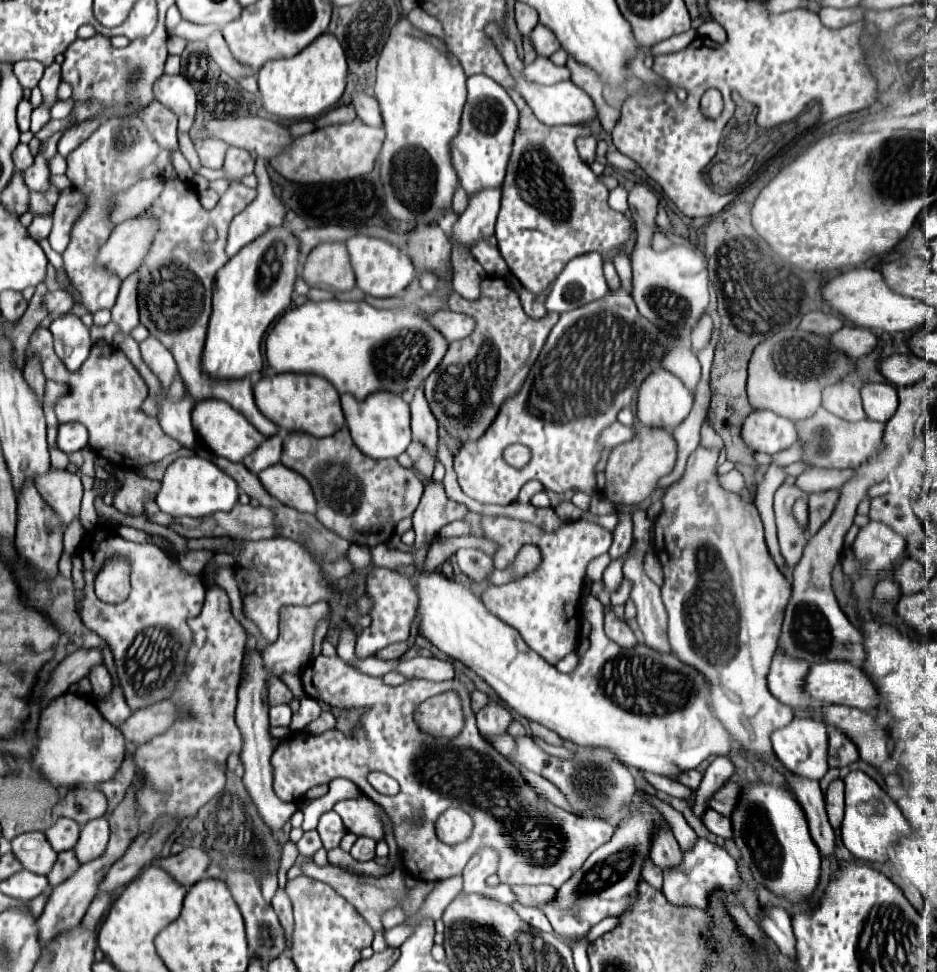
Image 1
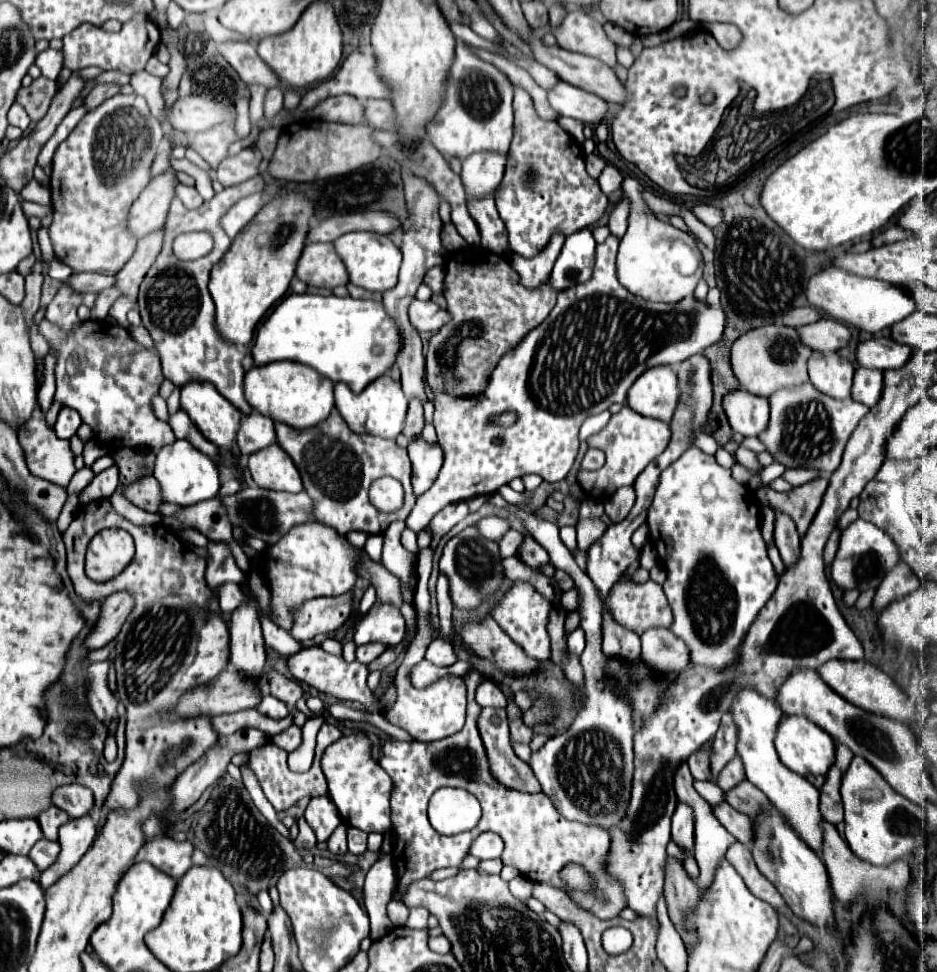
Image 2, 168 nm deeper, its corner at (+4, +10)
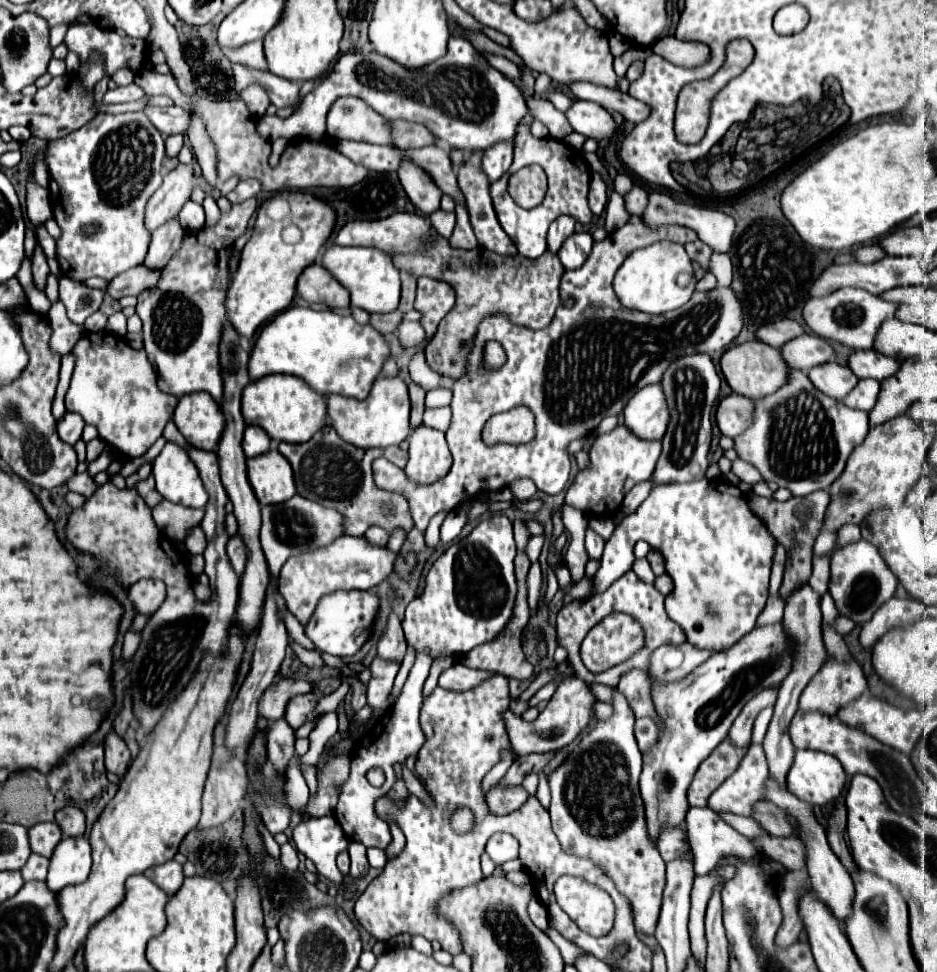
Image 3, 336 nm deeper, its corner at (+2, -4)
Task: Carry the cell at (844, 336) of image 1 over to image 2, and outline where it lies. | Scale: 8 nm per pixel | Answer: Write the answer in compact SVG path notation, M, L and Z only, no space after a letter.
M822 318L814 324L798 328L798 336L804 346L820 354L836 352L850 342L850 330L846 328L846 324L832 318Z

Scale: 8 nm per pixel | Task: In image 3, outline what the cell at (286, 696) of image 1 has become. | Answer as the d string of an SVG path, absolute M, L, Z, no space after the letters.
M308 692L304 696L294 696L294 700L290 700L290 704L286 706L286 722L296 730L306 722L306 714L312 712L312 708L316 706L318 696L314 692Z

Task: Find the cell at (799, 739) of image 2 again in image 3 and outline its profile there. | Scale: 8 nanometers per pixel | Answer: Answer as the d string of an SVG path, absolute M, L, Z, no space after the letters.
M796 750L786 782L788 790L798 798L814 806L822 806L838 798L846 782L846 772L832 754Z

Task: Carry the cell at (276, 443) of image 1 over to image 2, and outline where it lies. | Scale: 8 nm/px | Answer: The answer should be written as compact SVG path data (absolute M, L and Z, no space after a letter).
M256 410L242 416L236 438L242 456L250 456L252 452L258 452L274 442L276 442L276 432L274 432L274 422L270 418L262 416Z

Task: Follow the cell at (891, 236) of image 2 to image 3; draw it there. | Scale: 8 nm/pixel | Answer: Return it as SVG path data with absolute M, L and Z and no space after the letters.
M868 244L868 246L860 246L856 252L854 252L856 260L858 262L864 262L864 264L870 264L870 262L878 262L880 258L886 256L884 248L878 246L878 244Z

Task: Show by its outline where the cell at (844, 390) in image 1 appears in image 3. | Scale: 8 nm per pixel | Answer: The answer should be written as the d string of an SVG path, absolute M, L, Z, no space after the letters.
M828 362L812 368L808 372L808 378L820 392L834 400L844 400L848 392L858 384L854 372L848 366L840 366L838 362Z

